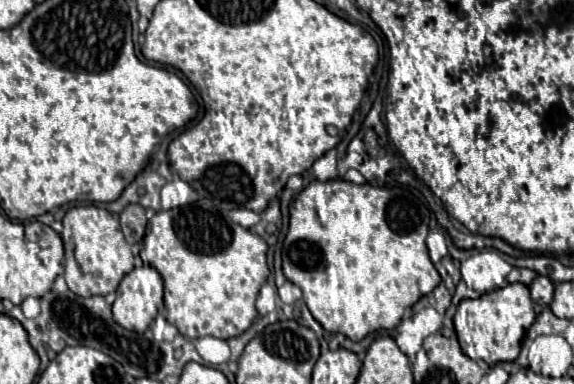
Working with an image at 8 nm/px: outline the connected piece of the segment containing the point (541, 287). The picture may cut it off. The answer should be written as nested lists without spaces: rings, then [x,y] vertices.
[[[538,275],[538,277],[532,281],[532,285],[530,285],[530,293],[532,293],[532,299],[534,299],[538,305],[546,307],[546,305],[552,301],[554,285],[552,285],[552,281],[550,281],[548,277],[540,277],[540,275]]]

